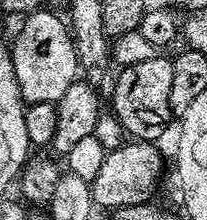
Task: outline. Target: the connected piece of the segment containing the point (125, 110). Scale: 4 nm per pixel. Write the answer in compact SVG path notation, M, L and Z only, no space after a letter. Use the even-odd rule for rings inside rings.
M157 55L153 59L145 59L145 63L124 65L118 70L115 87L110 94L115 118L121 122L128 138L136 141L158 142L159 136L173 121L169 90L173 88L173 60L170 56Z

